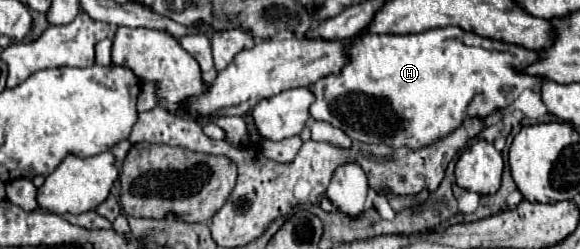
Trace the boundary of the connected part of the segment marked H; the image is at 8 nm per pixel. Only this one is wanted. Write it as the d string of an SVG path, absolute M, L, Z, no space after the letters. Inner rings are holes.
M458 26L434 28L420 34L366 34L356 38L348 50L350 64L342 74L318 80L310 90L316 102L310 106L310 114L316 120L324 120L344 130L356 142L388 144L394 148L420 150L450 136L462 126L466 118L486 118L494 112L506 110L522 90L540 90L544 78L524 72L530 64L538 62L540 52L528 50L518 44L506 44L500 40L484 38L474 32L466 32Z

